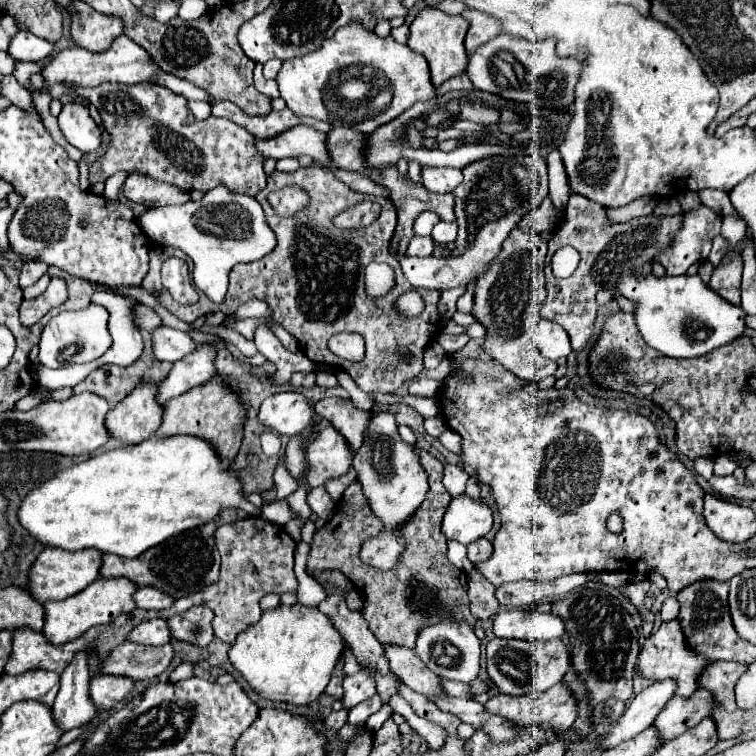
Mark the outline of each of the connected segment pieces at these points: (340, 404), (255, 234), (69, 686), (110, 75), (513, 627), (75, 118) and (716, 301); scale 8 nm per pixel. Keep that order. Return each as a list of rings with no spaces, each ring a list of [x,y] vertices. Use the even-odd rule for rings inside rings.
[[[325,398],[315,402],[315,412],[329,420],[333,428],[345,436],[349,448],[357,452],[357,448],[363,444],[363,432],[369,424],[371,414],[357,410],[349,400],[343,398]]]
[[[227,186],[209,190],[199,201],[147,209],[137,222],[151,243],[181,248],[195,262],[193,282],[213,302],[223,302],[227,274],[235,264],[261,260],[277,244],[261,204],[253,196],[231,192]]]
[[[79,650],[71,664],[61,674],[61,688],[57,700],[53,704],[55,724],[69,732],[87,724],[93,716],[97,716],[97,708],[89,696],[89,656],[85,650]]]
[[[125,34],[115,38],[111,48],[105,52],[87,52],[83,48],[67,48],[55,54],[55,58],[51,58],[43,70],[43,82],[47,88],[55,86],[55,84],[63,84],[63,82],[71,82],[75,86],[85,86],[85,88],[95,88],[103,82],[121,82],[121,84],[139,84],[139,82],[153,82],[153,76],[161,72],[159,66],[151,60],[151,56],[139,46],[135,44],[131,38],[127,38]]]
[[[503,610],[493,620],[493,634],[497,638],[517,638],[527,642],[561,638],[563,622],[553,614],[529,610]]]
[[[65,104],[59,114],[59,128],[65,140],[81,152],[97,152],[101,146],[101,130],[83,104]]]
[[[625,272],[623,276],[619,276],[617,280],[617,292],[621,296],[625,296],[627,300],[631,300],[635,304],[635,324],[643,336],[643,340],[657,352],[671,356],[671,358],[695,358],[695,356],[703,356],[707,352],[711,352],[713,348],[719,348],[727,342],[731,342],[733,338],[741,336],[745,332],[745,312],[741,306],[733,306],[723,302],[723,298],[719,298],[707,284],[703,284],[703,280],[695,274],[683,274],[683,276],[641,276],[637,272]]]

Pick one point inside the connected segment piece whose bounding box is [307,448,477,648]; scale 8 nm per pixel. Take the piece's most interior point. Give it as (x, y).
(424, 587)

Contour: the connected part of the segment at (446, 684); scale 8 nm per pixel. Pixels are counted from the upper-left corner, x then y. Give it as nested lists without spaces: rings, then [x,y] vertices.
[[[439,678],[445,692],[451,694],[451,696],[463,696],[463,698],[473,698],[471,692],[469,692],[469,684],[461,684],[461,682],[453,682],[453,680],[443,680]]]

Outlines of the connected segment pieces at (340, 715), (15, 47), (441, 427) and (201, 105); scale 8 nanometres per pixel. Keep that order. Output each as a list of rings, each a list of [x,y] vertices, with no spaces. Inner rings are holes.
[[[345,710],[331,712],[329,716],[323,718],[323,726],[325,726],[327,730],[339,730],[345,722],[347,722],[347,712],[345,712]]]
[[[19,32],[11,40],[7,52],[17,62],[39,62],[39,60],[45,60],[51,56],[53,44],[43,40],[43,38],[37,38],[31,32]]]
[[[441,416],[425,419],[425,430],[427,430],[427,434],[433,436],[433,438],[437,438],[439,434],[443,434],[447,428],[449,428],[449,426],[447,426],[447,422]]]
[[[189,100],[189,108],[193,112],[193,116],[197,120],[205,120],[211,116],[211,104],[209,102],[197,102],[197,100]]]

